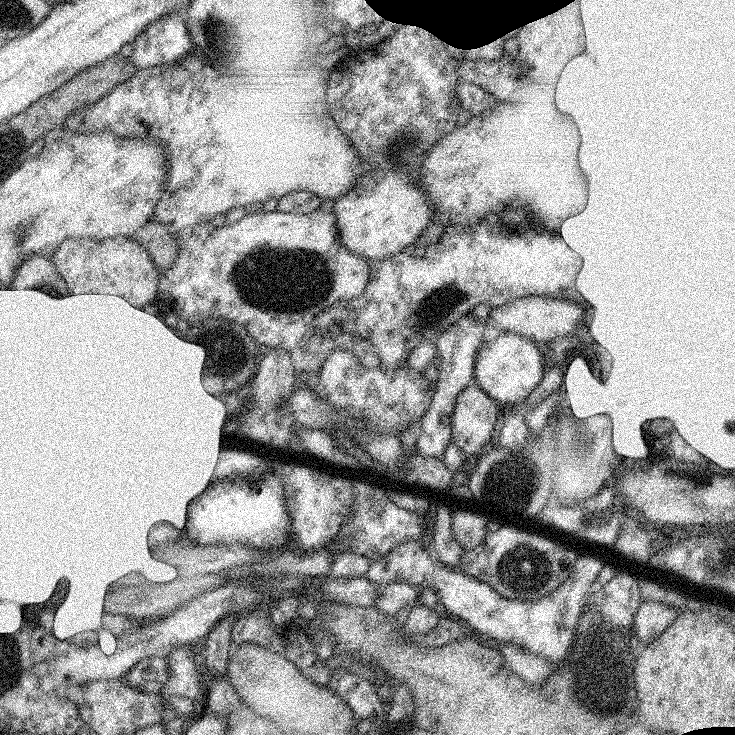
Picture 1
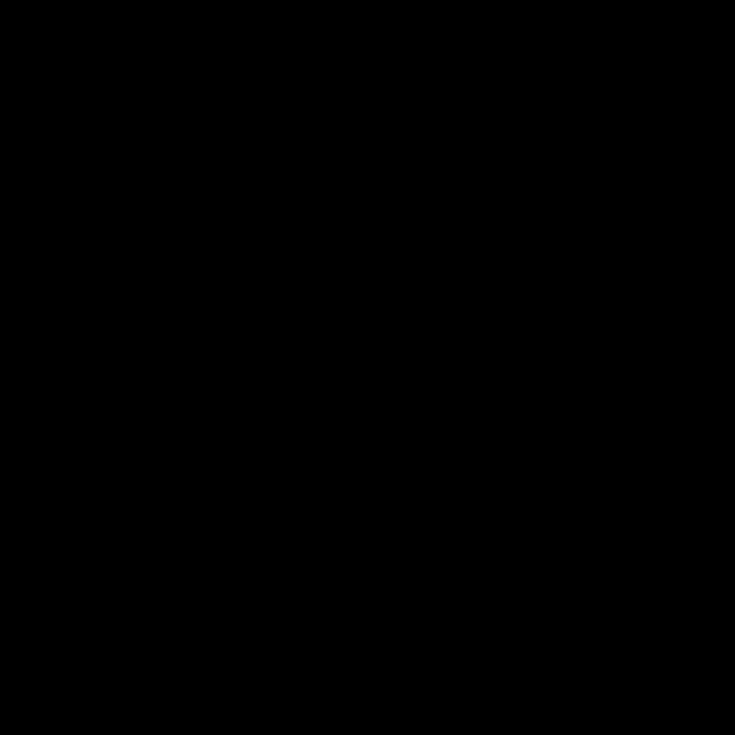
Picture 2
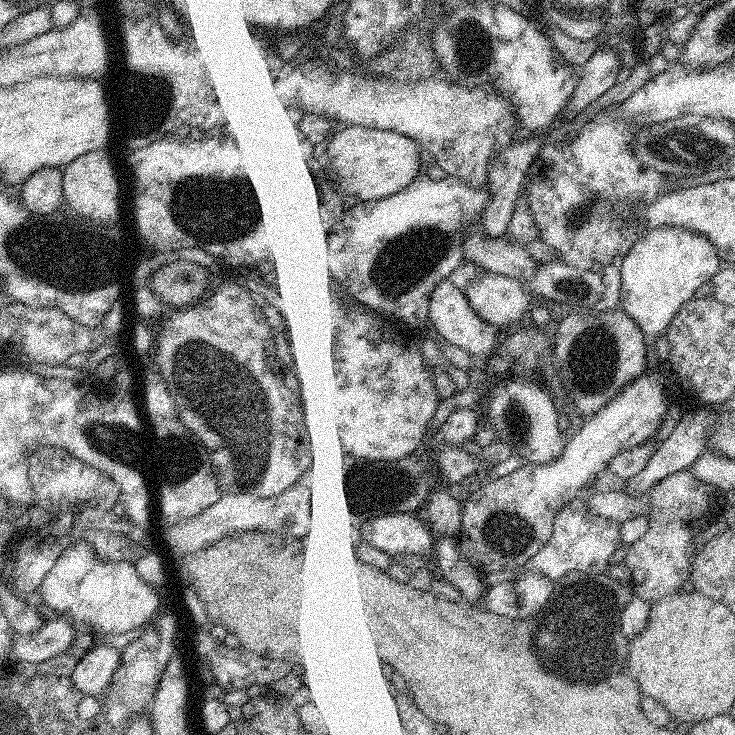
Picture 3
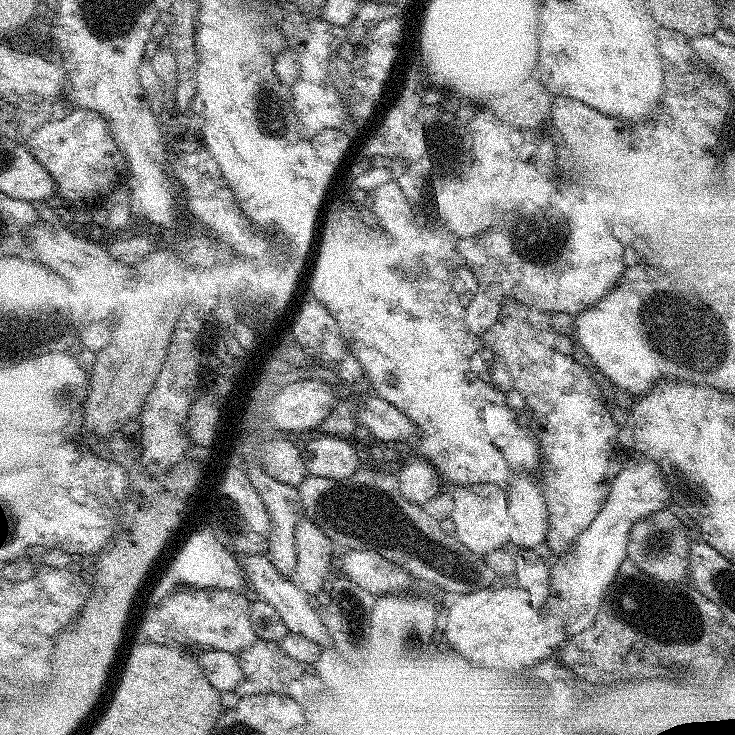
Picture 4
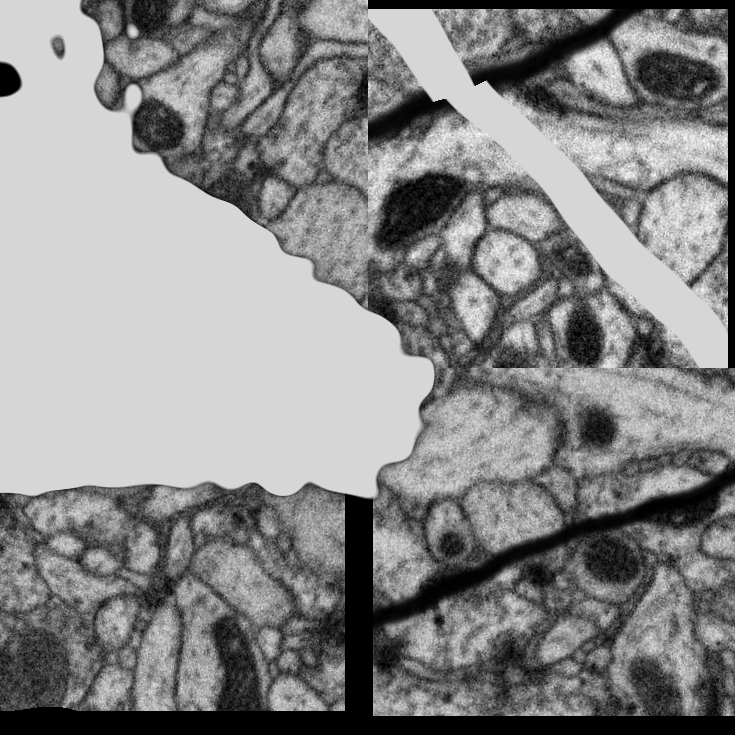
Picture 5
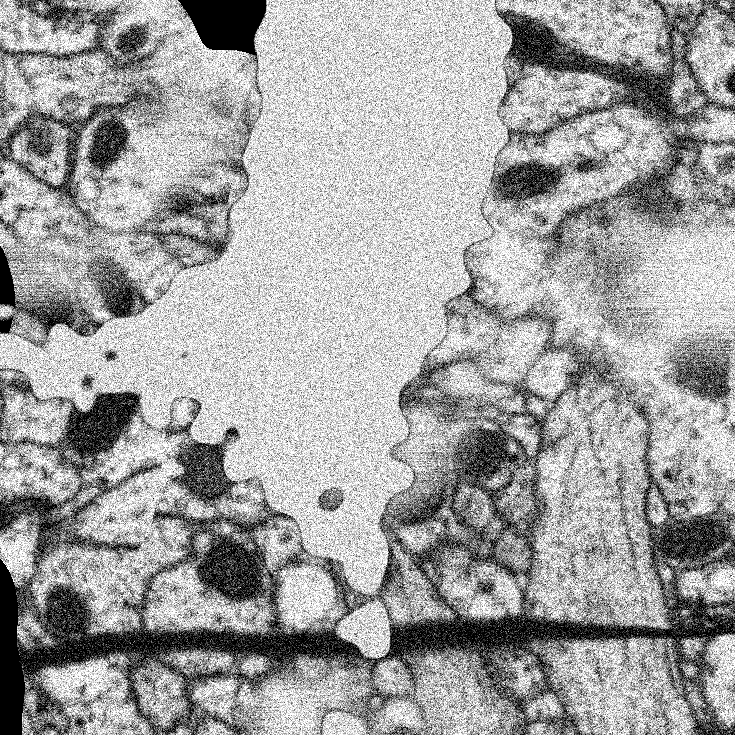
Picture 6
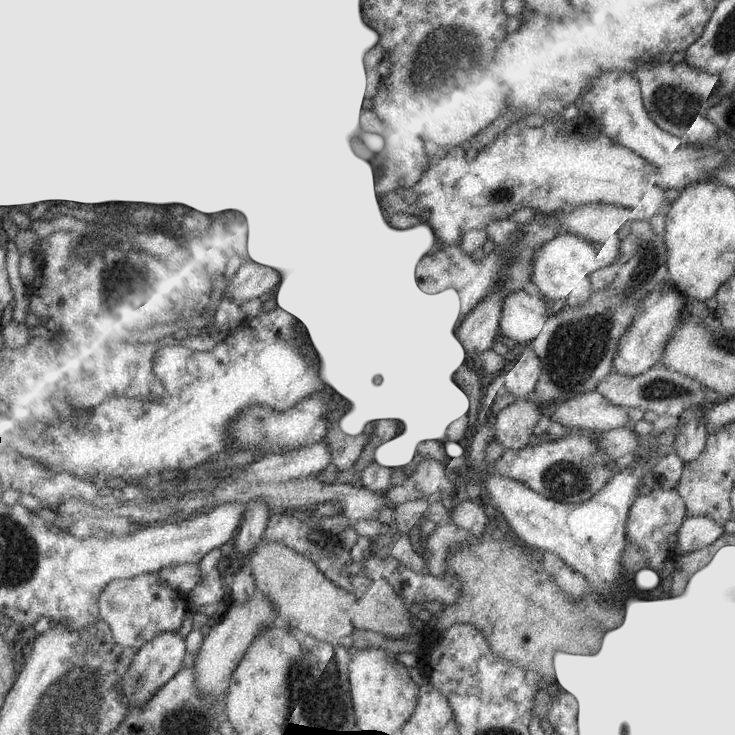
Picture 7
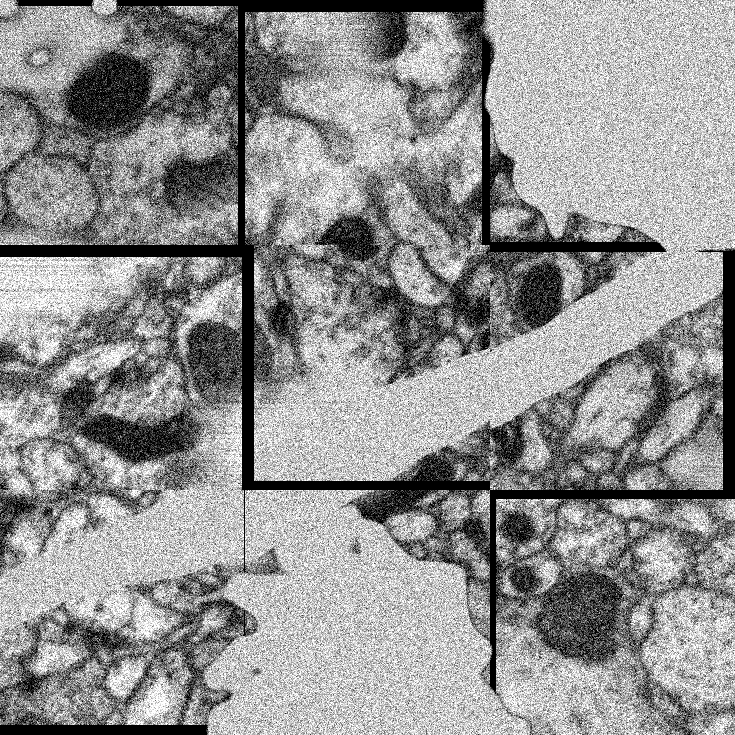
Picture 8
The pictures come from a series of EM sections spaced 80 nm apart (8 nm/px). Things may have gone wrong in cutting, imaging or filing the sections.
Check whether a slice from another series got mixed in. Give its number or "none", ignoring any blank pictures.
6

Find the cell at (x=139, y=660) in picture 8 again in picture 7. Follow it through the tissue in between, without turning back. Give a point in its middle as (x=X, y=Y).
(x=157, y=662)

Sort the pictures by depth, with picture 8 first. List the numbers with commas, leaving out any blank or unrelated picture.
8, 3, 5, 1, 7, 4

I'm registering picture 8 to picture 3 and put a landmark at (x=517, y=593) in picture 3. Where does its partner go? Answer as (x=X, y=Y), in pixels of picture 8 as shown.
(x=521, y=579)

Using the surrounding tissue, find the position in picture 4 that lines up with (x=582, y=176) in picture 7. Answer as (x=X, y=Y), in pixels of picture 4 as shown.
(x=567, y=464)

